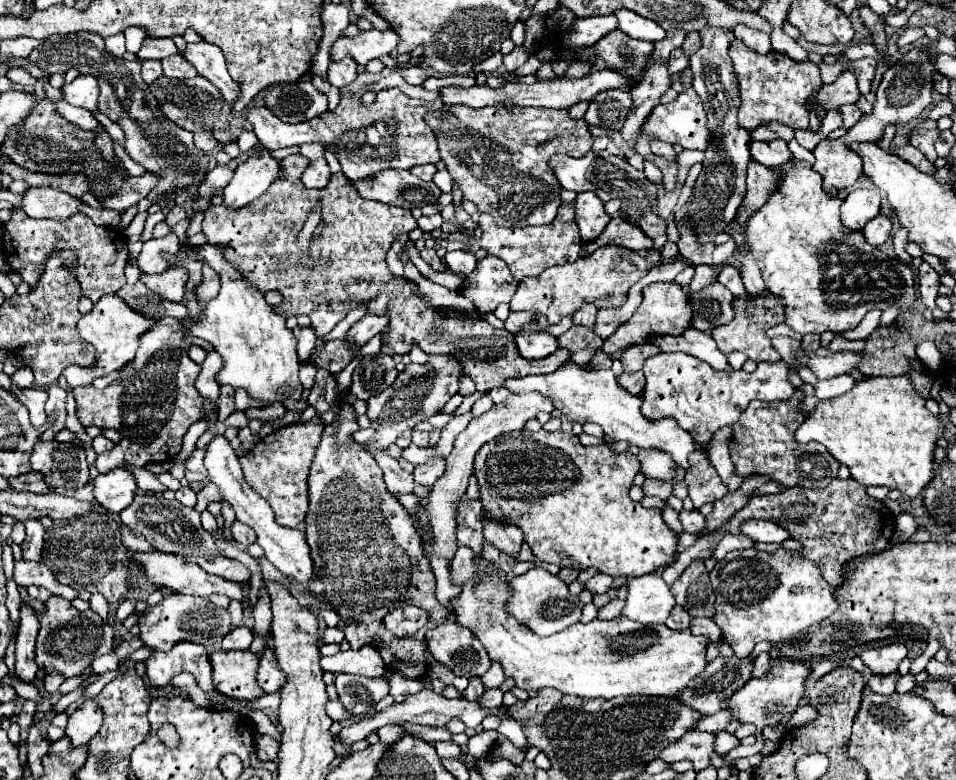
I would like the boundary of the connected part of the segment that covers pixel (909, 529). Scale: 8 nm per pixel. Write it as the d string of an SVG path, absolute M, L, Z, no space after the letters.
M898 514L898 516L896 516L896 528L894 528L894 534L892 534L888 546L906 542L914 532L916 532L916 522L914 522L914 518L912 518L910 514Z

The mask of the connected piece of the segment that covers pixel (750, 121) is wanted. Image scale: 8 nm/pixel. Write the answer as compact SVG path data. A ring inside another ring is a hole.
M734 40L728 48L728 56L732 58L734 72L740 82L740 98L742 104L738 108L738 124L748 132L756 130L760 124L780 122L794 130L810 130L810 112L808 112L808 98L822 88L820 70L810 62L794 62L786 54L770 52L766 56L758 56L738 40Z

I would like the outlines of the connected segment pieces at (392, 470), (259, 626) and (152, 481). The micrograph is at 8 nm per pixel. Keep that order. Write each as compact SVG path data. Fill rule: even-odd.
M430 354L426 364L408 364L386 392L367 401L366 415L371 421L371 427L376 428L376 434L365 448L381 468L388 492L392 494L406 494L406 492L412 494L414 492L412 474L404 472L398 461L387 453L388 446L396 442L400 432L414 428L416 422L428 420L432 414L438 414L444 408L444 404L458 392L458 384L462 376L464 376L462 364L456 358L448 354ZM396 420L398 420L398 426L394 428Z
M266 590L260 594L260 600L258 600L258 604L252 608L252 612L254 612L256 626L254 626L254 642L250 644L250 650L258 656L260 648L262 648L262 646L266 648L264 636L266 636L268 630L270 630L270 598L266 596Z
M126 466L126 469L134 474L136 483L140 489L144 491L151 490L155 493L166 491L166 487L158 481L156 476L145 468L131 468L130 466Z

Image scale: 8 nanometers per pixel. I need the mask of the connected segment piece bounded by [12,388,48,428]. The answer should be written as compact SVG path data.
M12 388L16 398L28 408L30 412L30 422L32 426L40 428L44 422L46 422L46 412L44 412L44 402L48 398L48 392L44 388L26 388L26 390L20 390L20 388Z

